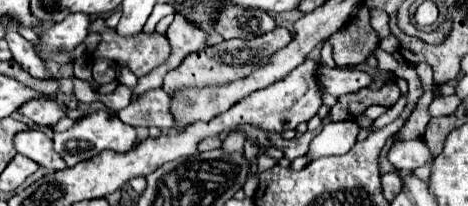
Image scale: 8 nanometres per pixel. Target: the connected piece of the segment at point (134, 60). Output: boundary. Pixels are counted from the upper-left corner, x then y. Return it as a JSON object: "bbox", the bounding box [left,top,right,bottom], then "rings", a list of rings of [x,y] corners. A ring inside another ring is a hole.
{"bbox":[91,19,169,77],"rings":[[[103,19],[91,23],[91,31],[101,33],[101,43],[93,51],[97,57],[125,63],[137,77],[147,75],[151,69],[161,65],[169,57],[169,41],[159,33],[139,33],[129,39],[121,39],[113,29],[105,27]]]}

